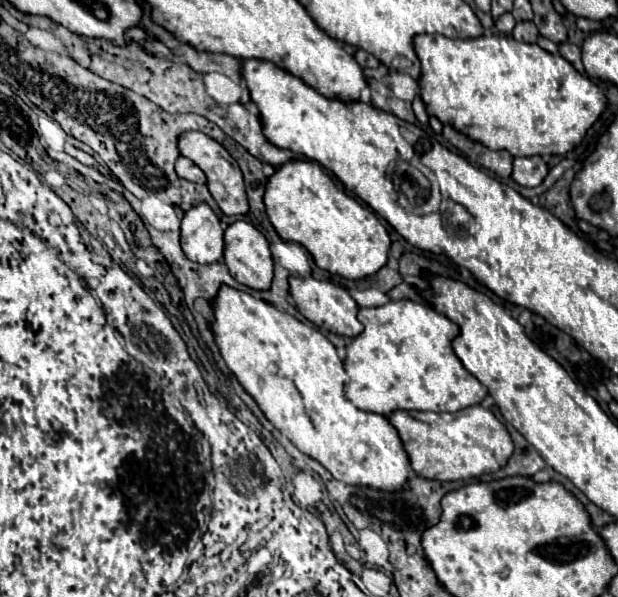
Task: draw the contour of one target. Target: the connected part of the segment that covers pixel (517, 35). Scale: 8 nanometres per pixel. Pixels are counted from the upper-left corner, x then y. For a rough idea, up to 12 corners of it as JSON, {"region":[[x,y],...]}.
{"region":[[532,21],[516,23],[516,41],[536,43],[538,29]]}

